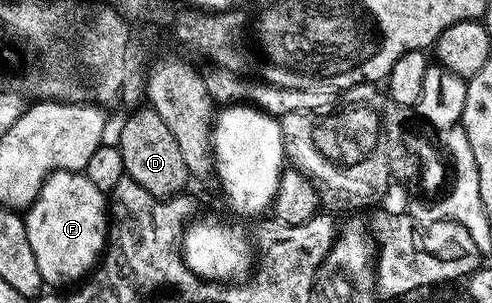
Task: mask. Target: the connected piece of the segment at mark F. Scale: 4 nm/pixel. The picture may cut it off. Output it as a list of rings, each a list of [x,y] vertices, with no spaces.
[[[56,171],[45,178],[35,201],[24,212],[27,241],[31,241],[31,253],[39,264],[39,273],[46,285],[61,287],[64,283],[76,284],[84,280],[97,266],[107,242],[109,216],[107,214],[106,192],[95,189],[91,181],[80,171]]]

